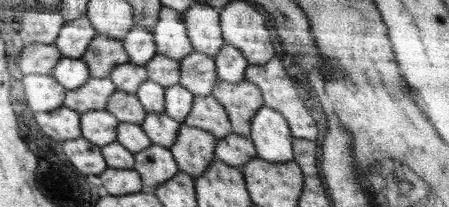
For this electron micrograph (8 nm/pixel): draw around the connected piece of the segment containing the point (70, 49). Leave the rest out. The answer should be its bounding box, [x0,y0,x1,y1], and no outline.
[54,17,96,59]

